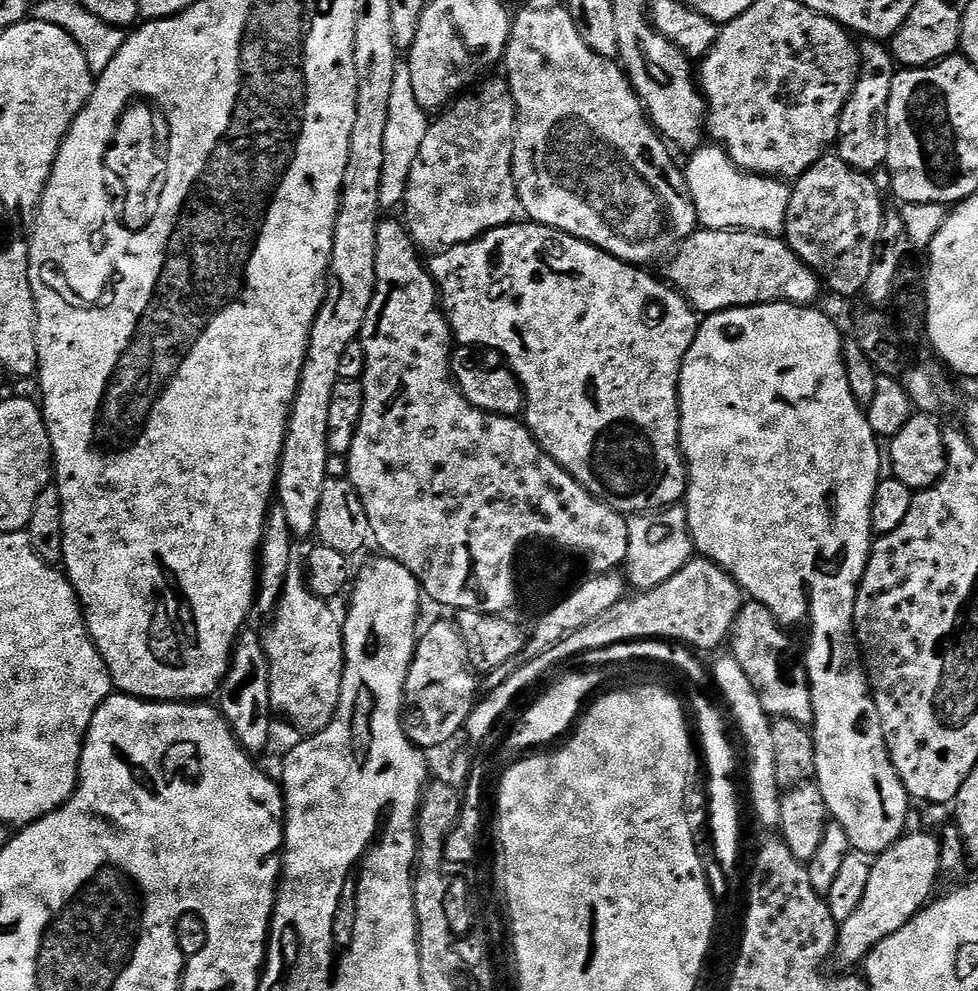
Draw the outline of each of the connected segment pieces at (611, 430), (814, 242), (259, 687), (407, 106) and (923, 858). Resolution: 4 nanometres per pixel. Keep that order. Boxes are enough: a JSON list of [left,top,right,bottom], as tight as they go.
[[427,222,701,514],[782,154,886,296],[218,631,274,758],[381,62,429,209],[835,832,942,965]]

